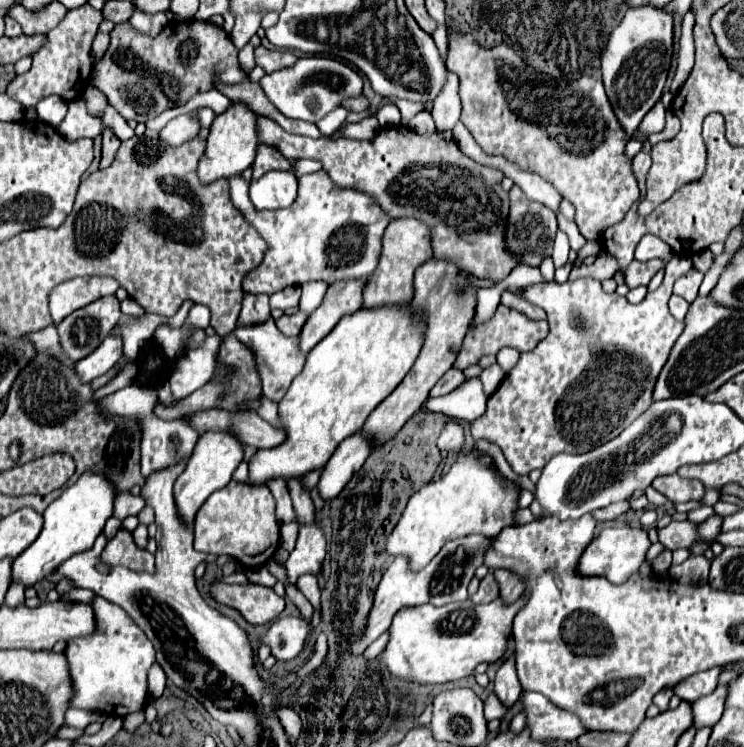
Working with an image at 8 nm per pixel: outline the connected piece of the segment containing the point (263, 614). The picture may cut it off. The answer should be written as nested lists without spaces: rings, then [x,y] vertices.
[[[212,584],[210,596],[218,604],[238,610],[252,626],[272,622],[284,610],[284,598],[276,596],[272,588],[256,584]]]

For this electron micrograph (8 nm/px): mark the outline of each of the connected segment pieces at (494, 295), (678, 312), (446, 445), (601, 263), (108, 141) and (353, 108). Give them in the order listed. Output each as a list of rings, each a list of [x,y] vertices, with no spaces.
[[[494,286],[494,288],[480,288],[478,290],[478,306],[476,306],[476,322],[484,322],[488,318],[492,318],[492,314],[496,312],[498,304],[500,304],[500,294],[502,294],[504,286]]]
[[[672,294],[672,296],[670,296],[670,302],[668,302],[668,308],[670,308],[670,312],[672,312],[672,316],[674,316],[676,320],[684,320],[684,316],[686,316],[686,312],[688,312],[688,302],[686,302],[682,296]]]
[[[450,420],[444,426],[440,438],[436,440],[436,446],[438,446],[438,450],[456,450],[456,452],[460,452],[462,450],[462,442],[464,442],[462,428],[456,422]]]
[[[602,250],[596,260],[592,264],[580,264],[580,266],[574,266],[574,270],[570,272],[570,278],[568,280],[578,280],[578,278],[596,278],[596,280],[606,280],[606,278],[612,278],[616,272],[620,270],[618,266],[618,260],[608,254],[606,250]]]
[[[112,132],[102,134],[102,160],[100,160],[100,170],[108,168],[114,162],[116,150],[120,148],[120,140]]]
[[[356,96],[356,98],[350,98],[350,100],[344,100],[340,106],[344,106],[346,110],[350,110],[350,112],[364,112],[364,110],[368,110],[368,106],[370,106],[370,102],[366,100],[366,96]]]

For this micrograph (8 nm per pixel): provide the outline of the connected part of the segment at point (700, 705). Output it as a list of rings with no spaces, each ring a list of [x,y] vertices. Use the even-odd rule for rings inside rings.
[[[718,684],[716,690],[704,698],[698,698],[694,708],[696,708],[696,728],[704,726],[714,726],[722,712],[724,712],[724,702],[728,694],[728,684]]]

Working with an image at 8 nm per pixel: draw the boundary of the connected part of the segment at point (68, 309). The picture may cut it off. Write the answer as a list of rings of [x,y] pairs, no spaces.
[[[92,276],[92,278],[74,278],[56,286],[50,294],[50,312],[54,324],[62,322],[74,310],[88,306],[90,302],[112,296],[120,284],[108,276]]]

